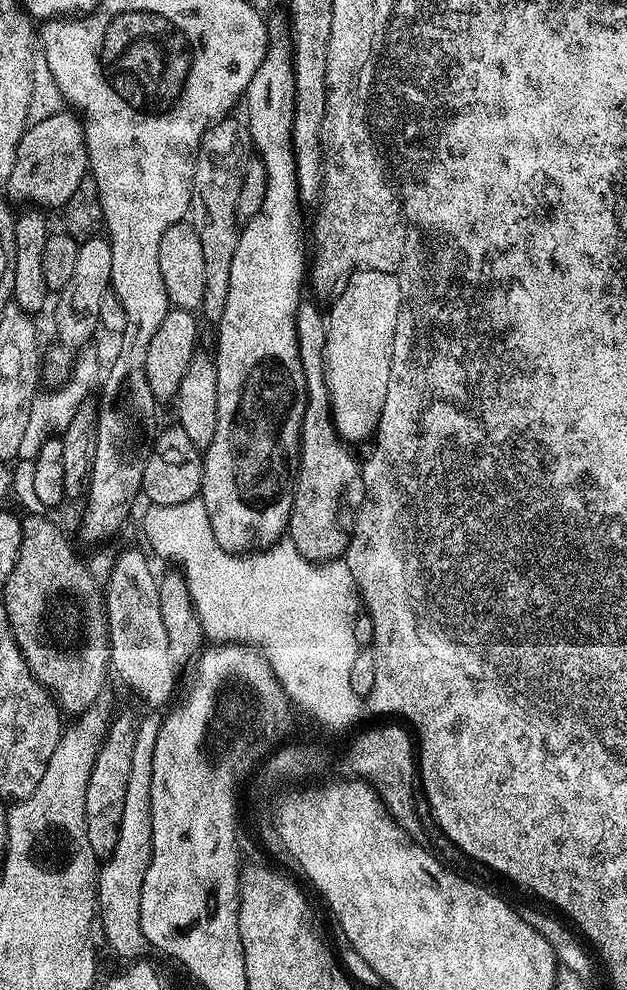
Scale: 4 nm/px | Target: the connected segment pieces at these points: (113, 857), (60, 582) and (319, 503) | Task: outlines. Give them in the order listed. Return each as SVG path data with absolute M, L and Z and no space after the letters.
M149 711L144 721L136 724L136 741L130 774L127 776L126 807L122 810L122 820L118 830L118 842L114 852L98 868L96 903L98 913L106 930L106 948L120 960L140 962L150 952L148 939L142 934L142 882L146 882L146 870L150 870L152 857L152 807L150 806L150 774L154 762L154 742L158 742L161 713Z
M25 515L20 530L18 558L14 562L14 570L10 570L10 578L6 578L2 585L2 607L6 610L8 625L32 677L52 695L65 713L79 714L101 697L99 694L104 686L104 678L110 674L108 618L102 590L96 586L96 580L88 573L87 566L80 564L71 542L54 521L44 516Z
M308 302L301 303L296 314L296 341L300 347L300 361L308 387L308 401L300 427L300 466L296 470L296 493L290 510L287 539L298 546L300 553L319 566L329 560L338 560L348 551L349 533L340 529L336 519L340 516L340 499L352 483L359 481L362 468L348 453L349 447L342 441L332 421L327 378L324 375L324 347L328 330L325 317Z

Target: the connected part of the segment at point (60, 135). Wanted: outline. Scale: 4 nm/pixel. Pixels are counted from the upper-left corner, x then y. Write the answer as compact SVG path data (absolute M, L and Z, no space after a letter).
M65 110L59 112L58 114L54 114L54 118L46 118L46 122L40 122L38 124L31 124L27 128L25 128L24 133L22 134L22 138L18 142L18 146L16 147L16 157L14 158L14 166L10 170L10 178L8 179L8 183L6 185L6 193L7 199L9 201L15 202L17 200L20 204L30 204L26 206L35 206L40 210L49 210L48 208L56 208L56 210L63 209L64 204L70 198L70 194L74 194L74 190L78 190L78 186L83 182L86 178L86 173L88 172L88 147L86 146L86 142L84 141L84 126L83 123L77 115L75 111Z

